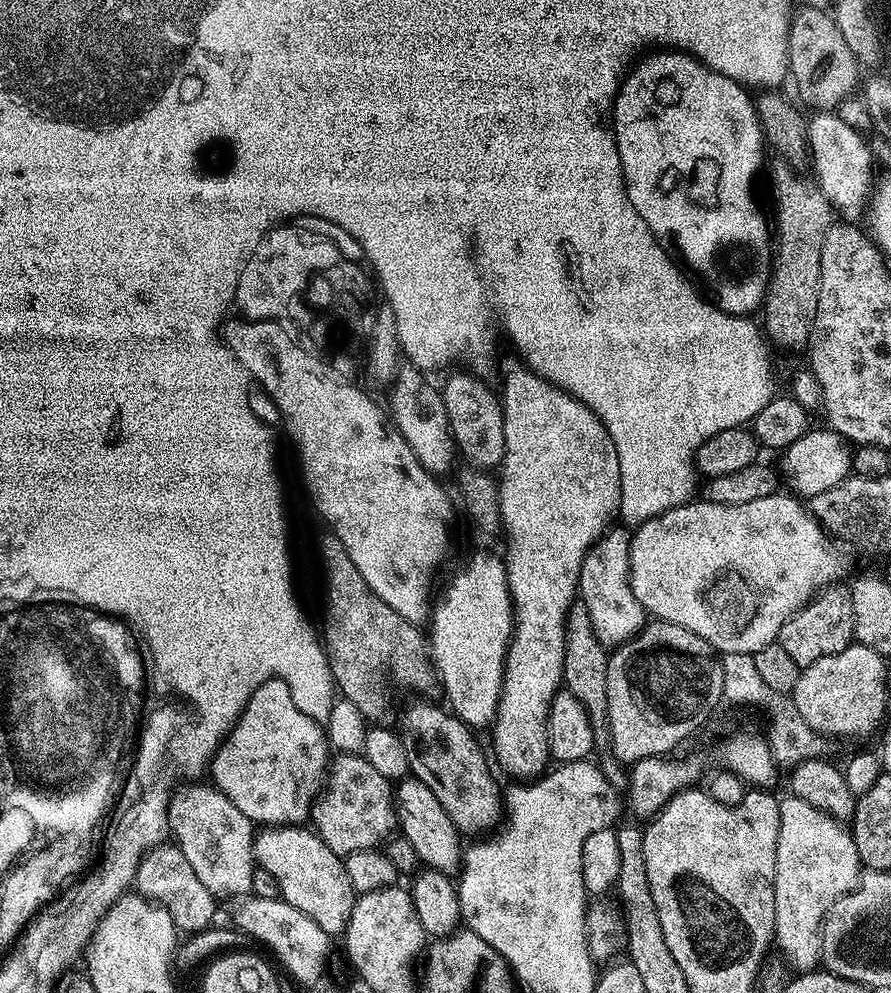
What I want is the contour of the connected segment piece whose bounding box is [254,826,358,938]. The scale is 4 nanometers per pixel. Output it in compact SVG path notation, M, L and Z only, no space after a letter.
M272 826L261 832L264 833L261 836L259 833L254 840L256 863L259 867L268 870L271 877L278 882L280 896L290 906L302 910L306 918L318 922L318 926L322 926L322 930L329 938L343 934L350 922L350 914L354 910L358 895L354 886L350 886L350 877L346 874L343 859L338 854L334 854L334 850L330 850L330 846L326 846L326 842L322 842L322 838L317 836L315 831L304 826Z

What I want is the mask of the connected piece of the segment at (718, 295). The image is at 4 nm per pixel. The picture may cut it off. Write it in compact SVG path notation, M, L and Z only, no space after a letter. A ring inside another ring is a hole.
M656 50L645 55L624 77L620 89L616 92L616 98L612 101L610 128L614 133L614 151L618 161L618 172L622 177L622 183L628 195L631 211L635 215L636 212L640 215L637 216L639 223L648 226L653 237L665 238L664 236L669 236L676 243L676 248L680 251L681 257L679 256L679 259L682 264L682 259L684 259L685 265L683 264L683 267L693 277L700 276L701 282L704 283L705 289L703 288L703 291L706 293L707 299L715 304L717 308L721 308L729 316L748 316L752 314L755 308L757 311L764 303L764 291L768 289L768 279L772 277L774 236L770 231L769 217L767 220L760 213L760 208L756 205L755 198L752 197L752 183L755 182L756 171L759 170L760 163L764 160L766 141L764 132L760 129L760 119L756 116L756 105L749 89L745 88L743 84L726 78L724 72L710 70L706 65L701 64L696 57L689 56L687 52Z

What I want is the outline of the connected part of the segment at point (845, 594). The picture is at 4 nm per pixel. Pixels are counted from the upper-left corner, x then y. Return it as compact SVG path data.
M829 586L816 593L803 608L797 610L782 626L778 642L802 670L809 668L818 658L842 654L854 643L854 610L852 593L847 587Z

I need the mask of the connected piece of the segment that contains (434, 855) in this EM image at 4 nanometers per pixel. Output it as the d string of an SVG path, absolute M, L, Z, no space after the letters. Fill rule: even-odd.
M405 778L395 785L396 823L399 831L414 846L421 865L433 872L456 874L462 868L462 833L456 829L454 822L442 810L442 802L430 794L430 790L421 780Z

